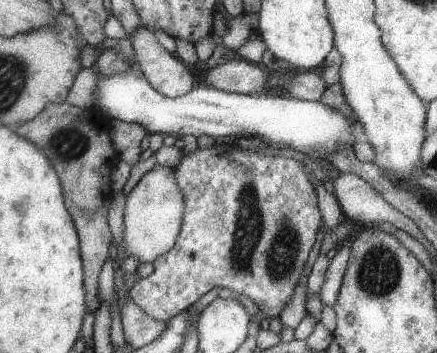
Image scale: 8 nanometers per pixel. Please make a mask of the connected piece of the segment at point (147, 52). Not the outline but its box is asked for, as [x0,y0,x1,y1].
[129,24,195,98]

